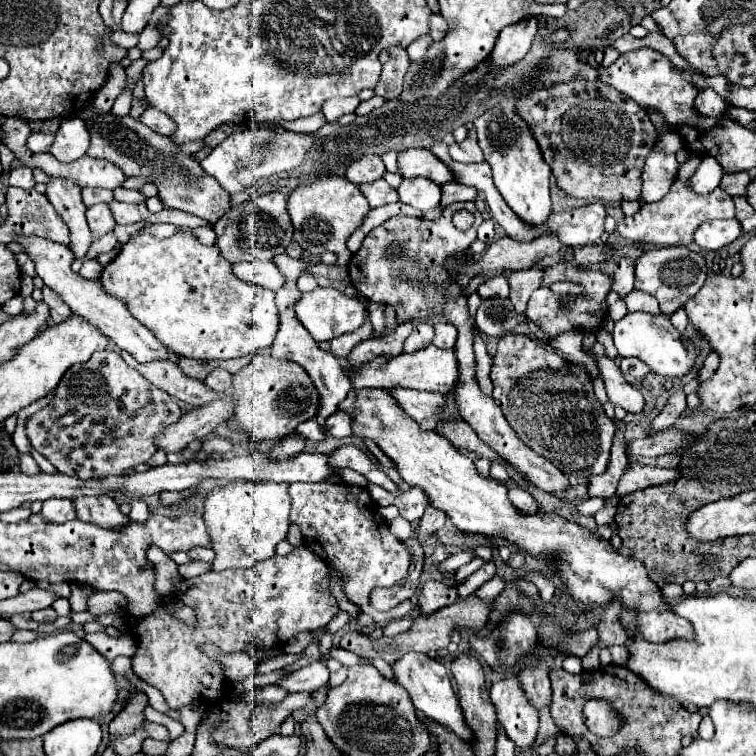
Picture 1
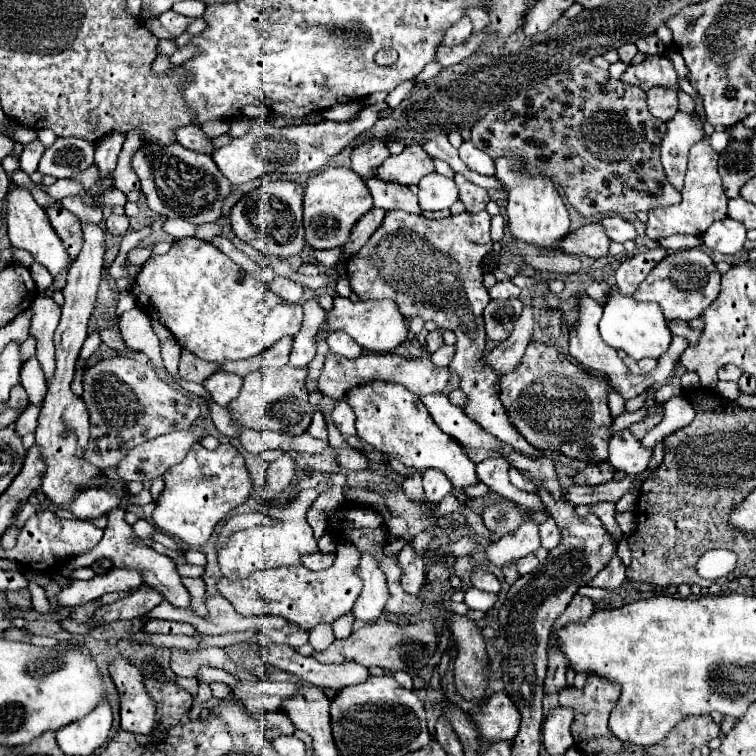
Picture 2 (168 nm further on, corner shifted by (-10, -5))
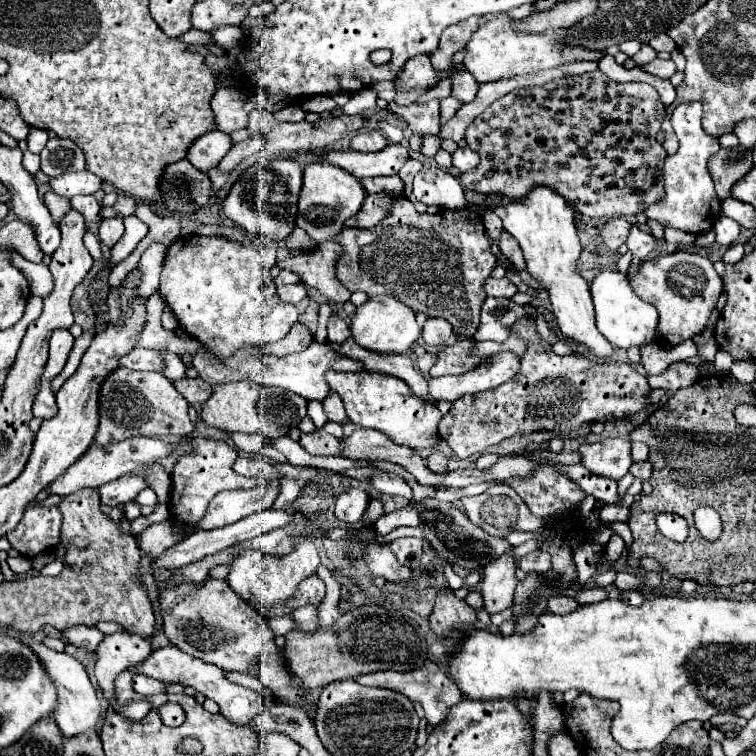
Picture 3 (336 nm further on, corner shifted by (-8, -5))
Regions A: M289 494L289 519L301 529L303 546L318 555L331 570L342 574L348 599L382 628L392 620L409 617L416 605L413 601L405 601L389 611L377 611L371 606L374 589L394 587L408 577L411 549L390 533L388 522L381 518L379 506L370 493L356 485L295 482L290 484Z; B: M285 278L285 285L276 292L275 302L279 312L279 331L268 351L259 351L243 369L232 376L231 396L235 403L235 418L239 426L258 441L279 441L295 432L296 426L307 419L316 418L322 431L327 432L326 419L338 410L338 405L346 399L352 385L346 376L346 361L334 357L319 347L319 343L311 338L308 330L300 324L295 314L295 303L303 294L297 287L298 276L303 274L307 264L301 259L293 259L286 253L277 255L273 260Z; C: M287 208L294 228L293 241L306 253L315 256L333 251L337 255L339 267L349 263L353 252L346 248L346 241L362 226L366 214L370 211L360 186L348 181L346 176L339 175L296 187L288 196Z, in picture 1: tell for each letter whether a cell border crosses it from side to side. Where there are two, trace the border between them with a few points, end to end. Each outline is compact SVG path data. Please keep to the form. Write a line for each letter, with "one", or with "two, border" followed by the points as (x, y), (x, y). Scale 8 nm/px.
A: one
B: two, border (268, 351), (275, 357), (288, 358), (295, 362), (309, 377), (318, 396), (315, 417)
C: one

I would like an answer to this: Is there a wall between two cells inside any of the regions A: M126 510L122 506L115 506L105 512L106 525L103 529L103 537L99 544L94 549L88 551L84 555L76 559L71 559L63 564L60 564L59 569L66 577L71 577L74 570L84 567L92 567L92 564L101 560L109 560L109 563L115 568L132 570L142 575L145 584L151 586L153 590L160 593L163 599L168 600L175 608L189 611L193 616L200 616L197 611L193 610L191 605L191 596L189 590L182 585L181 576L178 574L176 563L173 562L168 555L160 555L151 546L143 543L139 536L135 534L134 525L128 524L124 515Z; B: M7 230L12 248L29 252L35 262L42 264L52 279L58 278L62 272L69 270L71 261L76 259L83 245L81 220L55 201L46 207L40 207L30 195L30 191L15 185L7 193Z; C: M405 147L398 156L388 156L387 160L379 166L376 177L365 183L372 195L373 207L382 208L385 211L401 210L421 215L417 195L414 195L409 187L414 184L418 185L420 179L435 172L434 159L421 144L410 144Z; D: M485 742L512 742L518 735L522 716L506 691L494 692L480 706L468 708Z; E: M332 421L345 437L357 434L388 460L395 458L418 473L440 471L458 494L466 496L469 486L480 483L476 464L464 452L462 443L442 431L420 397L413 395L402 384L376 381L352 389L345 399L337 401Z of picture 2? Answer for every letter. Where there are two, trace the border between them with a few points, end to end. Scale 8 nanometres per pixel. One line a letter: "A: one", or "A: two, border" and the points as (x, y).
A: one
B: two, border (43, 207), (48, 223), (59, 237), (71, 260)
C: two, border (376, 177), (393, 181), (409, 186)
D: one
E: two, border (345, 399), (353, 412), (355, 418), (354, 427), (357, 433)

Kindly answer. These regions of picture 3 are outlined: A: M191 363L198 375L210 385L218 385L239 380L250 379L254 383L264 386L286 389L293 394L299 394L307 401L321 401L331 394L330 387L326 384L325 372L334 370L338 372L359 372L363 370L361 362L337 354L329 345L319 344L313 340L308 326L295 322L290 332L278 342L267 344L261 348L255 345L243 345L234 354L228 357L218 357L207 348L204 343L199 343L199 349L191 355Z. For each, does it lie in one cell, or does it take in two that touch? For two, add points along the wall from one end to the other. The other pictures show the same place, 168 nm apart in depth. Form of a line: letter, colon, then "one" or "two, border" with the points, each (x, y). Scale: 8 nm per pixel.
A: two, border (313, 341), (302, 351), (280, 356), (263, 352), (260, 348)

